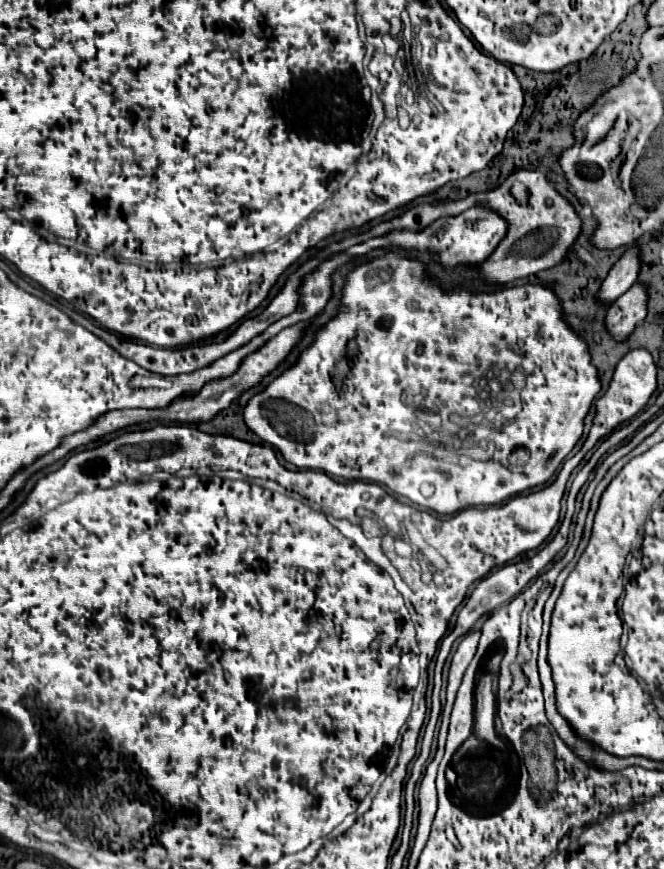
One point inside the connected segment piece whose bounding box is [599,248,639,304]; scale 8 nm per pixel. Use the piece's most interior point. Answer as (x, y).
(623, 275)

